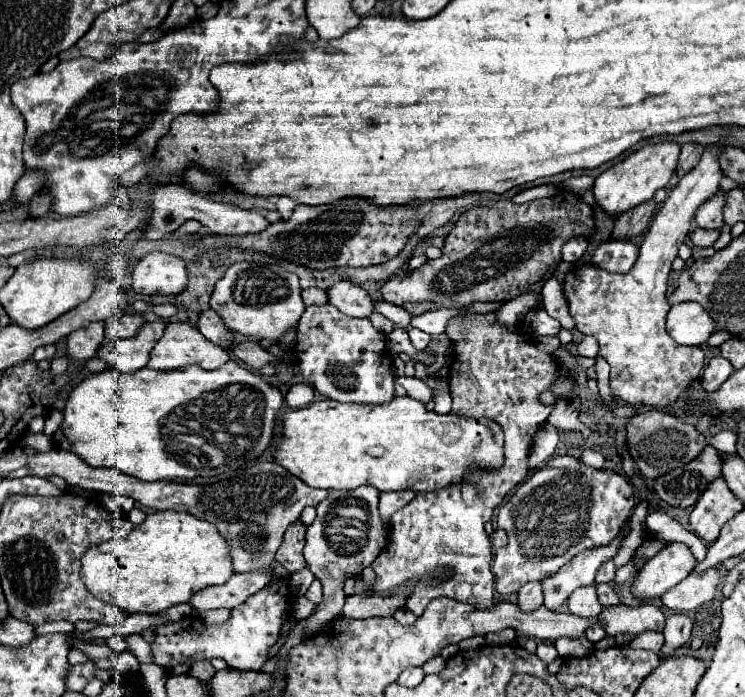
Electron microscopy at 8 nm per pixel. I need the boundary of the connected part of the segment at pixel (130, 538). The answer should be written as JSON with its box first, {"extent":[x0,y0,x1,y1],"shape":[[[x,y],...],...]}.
{"extent":[81,511,233,615],"shape":[[[155,511],[147,515],[147,519],[141,525],[137,525],[127,537],[109,539],[105,543],[93,545],[81,555],[81,577],[89,593],[101,601],[113,603],[125,613],[155,615],[173,605],[187,603],[193,593],[211,585],[221,585],[231,575],[233,569],[231,569],[229,545],[219,535],[219,531],[211,523],[179,511]]]}

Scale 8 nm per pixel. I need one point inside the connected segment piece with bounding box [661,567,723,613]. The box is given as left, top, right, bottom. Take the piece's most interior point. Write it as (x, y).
(696, 590)

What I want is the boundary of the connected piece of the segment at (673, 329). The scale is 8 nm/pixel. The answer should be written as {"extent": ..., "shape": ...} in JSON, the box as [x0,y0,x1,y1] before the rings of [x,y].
{"extent":[667,303,715,345],"shape":[[[679,303],[667,313],[667,331],[679,345],[703,345],[715,325],[699,303]]]}

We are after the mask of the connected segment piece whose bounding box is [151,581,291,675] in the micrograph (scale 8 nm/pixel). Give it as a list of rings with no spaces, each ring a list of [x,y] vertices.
[[[271,581],[267,587],[263,587],[263,591],[251,595],[241,607],[231,609],[231,619],[223,625],[207,625],[193,617],[161,625],[155,631],[155,641],[151,643],[155,663],[165,671],[171,671],[171,675],[183,675],[191,669],[191,661],[211,657],[219,657],[235,669],[261,669],[271,647],[277,643],[283,613],[287,613],[291,607],[291,601],[279,593],[291,593],[287,581]]]

